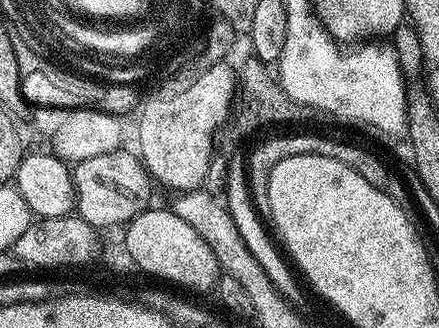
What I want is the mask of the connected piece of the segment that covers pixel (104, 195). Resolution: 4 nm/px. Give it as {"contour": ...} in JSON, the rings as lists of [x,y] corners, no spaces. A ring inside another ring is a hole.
{"contour":[[[117,150],[110,154],[98,154],[94,158],[79,161],[74,168],[76,181],[75,211],[97,230],[111,224],[127,225],[139,212],[149,207],[154,181],[148,175],[143,160],[135,151]]]}

